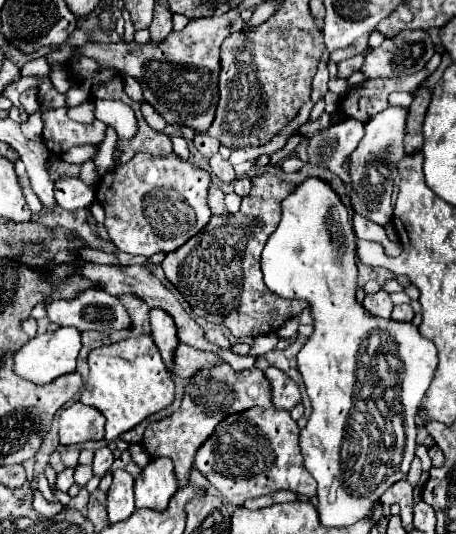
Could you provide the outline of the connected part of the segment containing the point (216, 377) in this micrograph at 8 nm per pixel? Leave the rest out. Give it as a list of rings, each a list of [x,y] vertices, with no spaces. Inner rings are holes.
[[[219,364],[199,370],[199,374],[193,374],[191,382],[185,386],[179,410],[167,418],[161,418],[159,422],[151,422],[143,434],[141,446],[151,460],[171,458],[175,464],[175,478],[179,478],[179,488],[183,488],[189,484],[195,452],[215,432],[217,424],[229,414],[237,414],[253,406],[271,408],[271,386],[259,368],[235,372],[227,364]]]

